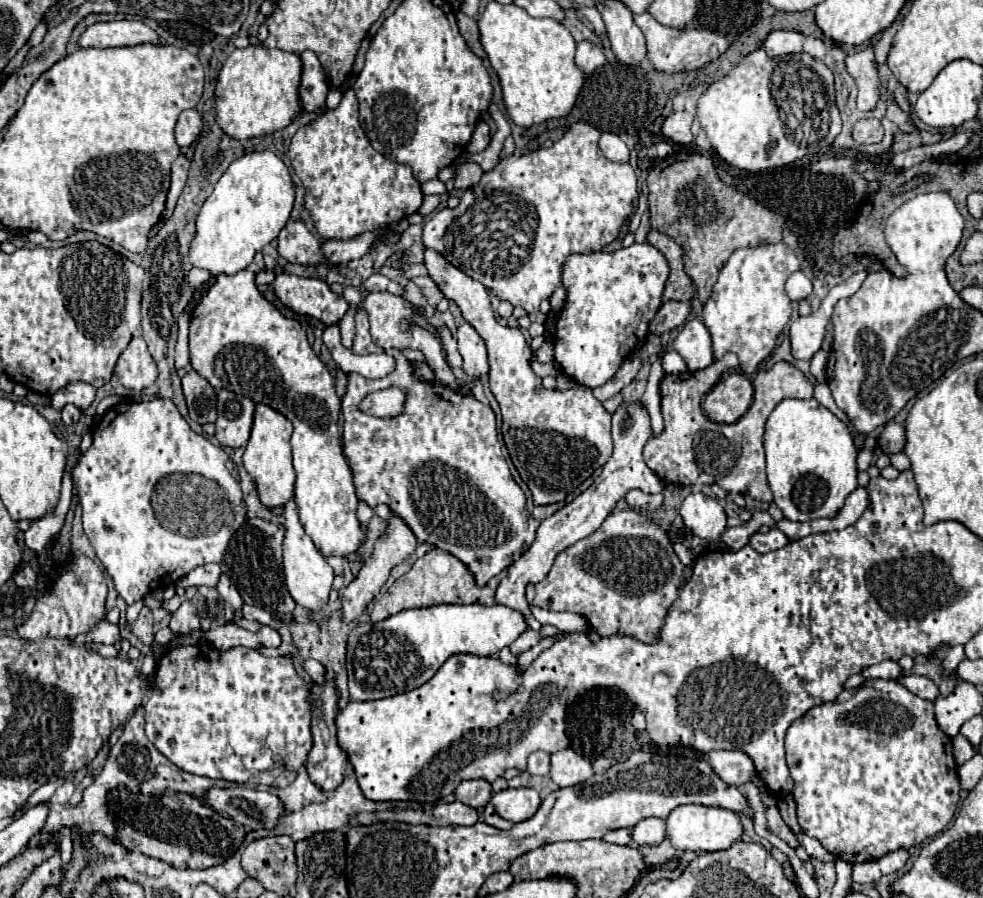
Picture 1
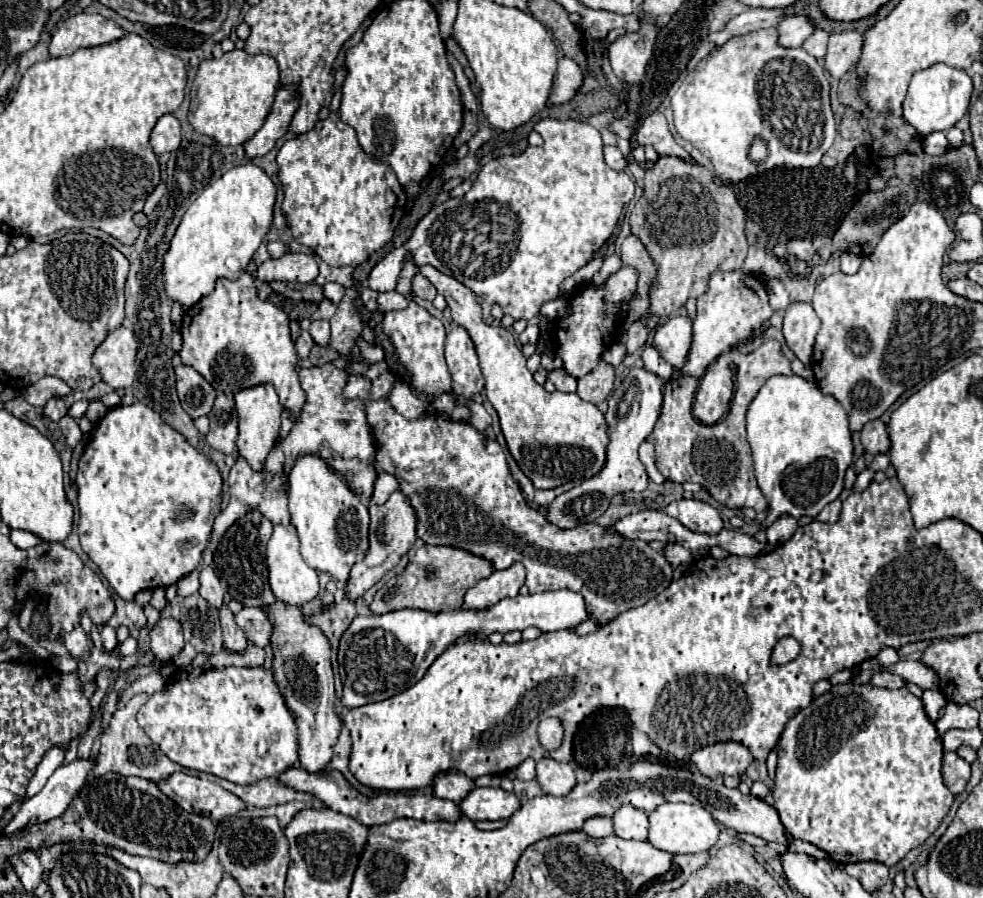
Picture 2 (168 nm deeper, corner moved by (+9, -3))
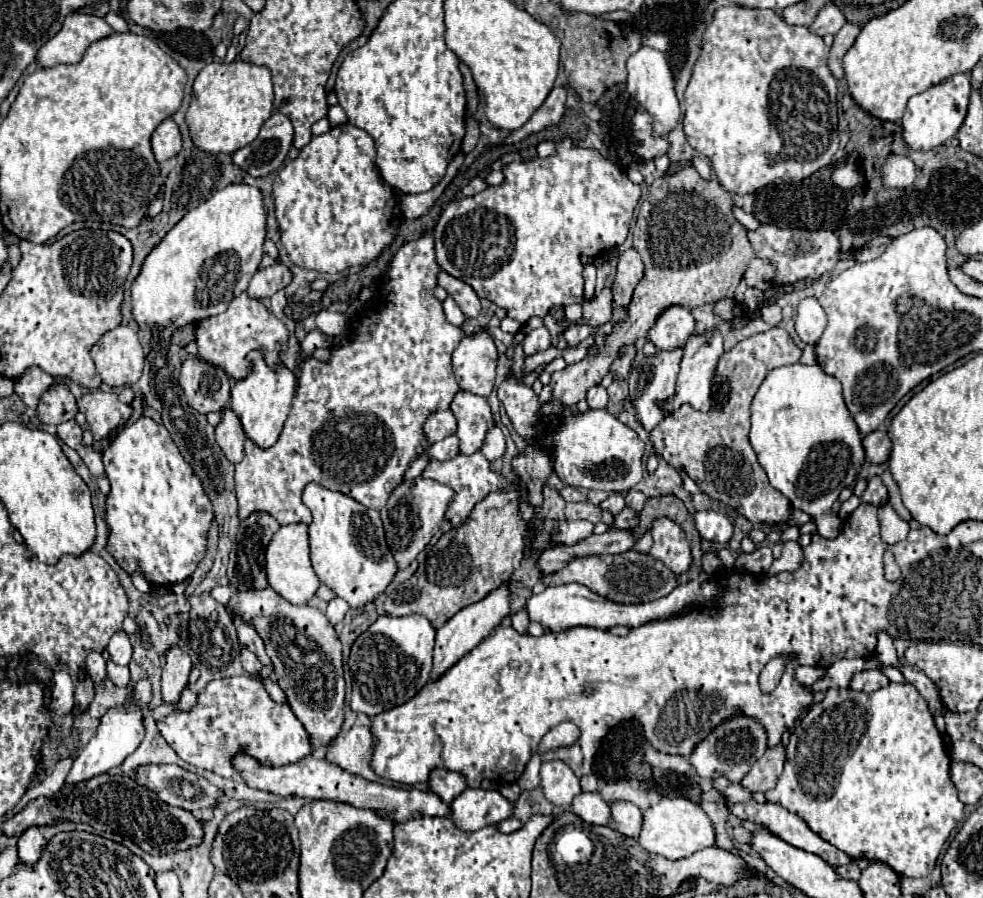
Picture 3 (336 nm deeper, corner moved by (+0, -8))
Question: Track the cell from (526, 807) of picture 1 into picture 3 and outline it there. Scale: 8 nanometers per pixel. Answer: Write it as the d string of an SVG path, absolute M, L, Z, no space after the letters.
M464 789L450 803L450 819L462 831L478 831L486 825L496 825L512 815L512 803L498 791Z

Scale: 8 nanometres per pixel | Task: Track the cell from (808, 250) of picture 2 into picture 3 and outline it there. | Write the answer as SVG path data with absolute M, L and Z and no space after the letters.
M760 223L758 229L748 231L754 255L776 265L776 283L796 283L800 279L818 279L824 271L832 271L840 259L840 241L836 233L828 229L810 231L794 227L776 227L772 223Z

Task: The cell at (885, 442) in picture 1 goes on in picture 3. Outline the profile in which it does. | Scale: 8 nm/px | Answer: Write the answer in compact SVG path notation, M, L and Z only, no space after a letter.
M872 431L862 439L862 445L866 449L866 461L872 465L880 465L886 463L890 457L890 437L886 431Z

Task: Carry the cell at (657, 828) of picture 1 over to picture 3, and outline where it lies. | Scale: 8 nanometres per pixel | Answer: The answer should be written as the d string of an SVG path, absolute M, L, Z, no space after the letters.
M614 801L610 805L610 823L608 827L612 827L614 831L636 839L638 837L638 829L642 827L642 809L636 807L634 803L628 801Z

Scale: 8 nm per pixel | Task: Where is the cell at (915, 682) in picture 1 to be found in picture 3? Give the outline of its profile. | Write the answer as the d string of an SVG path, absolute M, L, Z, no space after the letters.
M866 669L866 671L860 671L856 673L852 679L850 679L850 689L856 689L856 691L864 691L864 693L872 693L876 689L880 689L882 685L888 685L890 681L886 679L886 675L882 675L880 671L876 669Z

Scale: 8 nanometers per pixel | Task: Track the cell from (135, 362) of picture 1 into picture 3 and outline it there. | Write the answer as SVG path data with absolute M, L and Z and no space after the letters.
M130 327L104 333L92 347L92 357L102 383L122 389L134 385L144 369L144 351Z

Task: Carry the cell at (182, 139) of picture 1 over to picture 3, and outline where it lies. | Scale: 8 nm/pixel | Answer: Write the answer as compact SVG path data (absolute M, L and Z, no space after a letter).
M164 119L152 133L150 143L152 143L152 153L158 163L178 155L178 149L182 149L182 137L180 137L178 125L172 119Z

